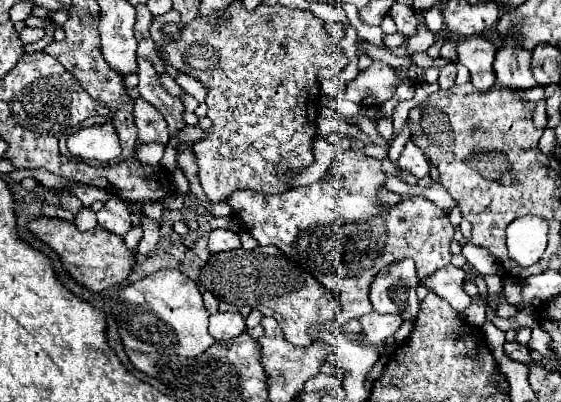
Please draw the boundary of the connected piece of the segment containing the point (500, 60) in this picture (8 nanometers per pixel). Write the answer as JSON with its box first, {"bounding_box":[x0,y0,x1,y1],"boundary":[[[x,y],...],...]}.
{"bounding_box":[493,40,537,88],"boundary":[[[503,40],[493,62],[495,76],[501,84],[509,88],[533,88],[537,82],[531,74],[531,52],[523,52],[521,46],[515,46],[513,40]]]}

